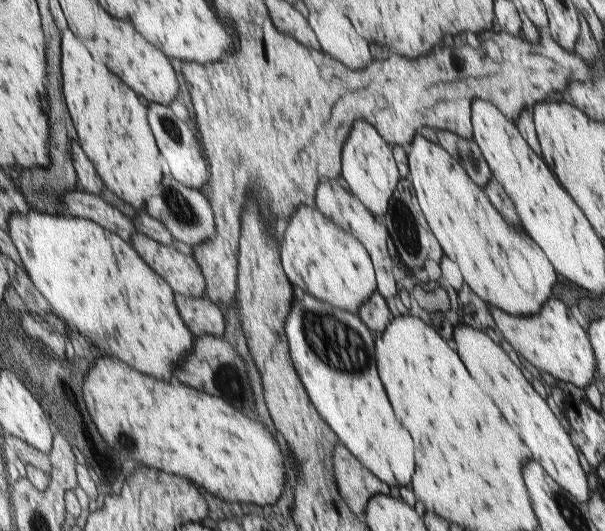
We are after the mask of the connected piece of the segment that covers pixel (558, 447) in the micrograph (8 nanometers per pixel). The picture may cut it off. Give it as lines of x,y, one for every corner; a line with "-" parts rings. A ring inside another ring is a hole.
459,324
456,330
456,352
460,360
466,364
472,378
478,382
478,386
496,402
508,424
518,432
522,442
526,442
532,460
538,462
546,473
564,490
568,490
574,498
584,503
588,500
588,484
586,484
586,472
582,469
579,455
571,442
568,432
562,428
554,412
550,410
544,399
524,378
521,370
508,358
508,354
488,338
488,334
480,332
471,326

